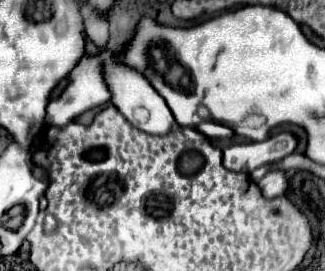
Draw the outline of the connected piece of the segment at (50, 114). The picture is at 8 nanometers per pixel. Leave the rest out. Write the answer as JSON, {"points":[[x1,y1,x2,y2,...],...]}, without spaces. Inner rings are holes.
{"points":[[85,55,69,75,71,83,57,101,47,107,45,125,47,127,67,127,81,113,99,107,109,101,109,89,101,75,101,63,95,57]]}

